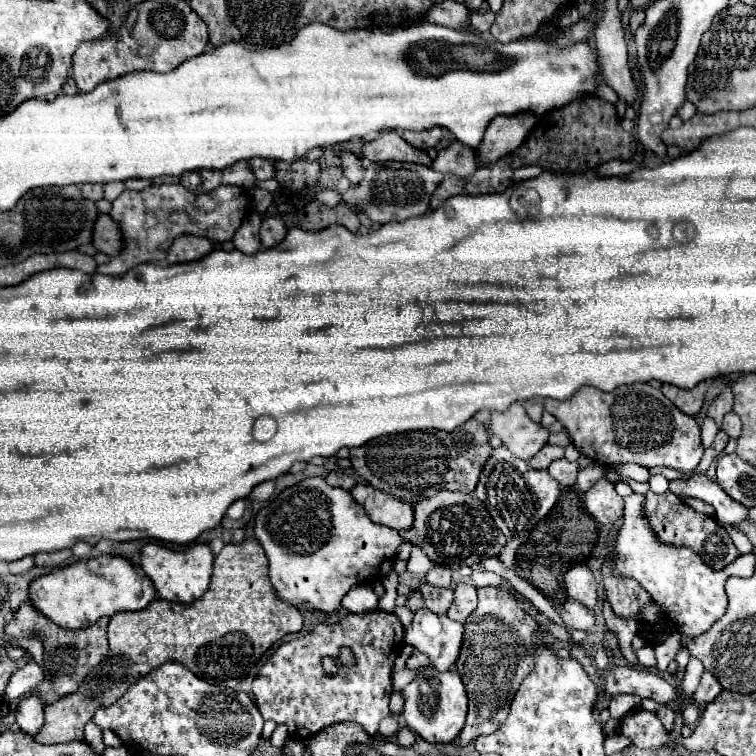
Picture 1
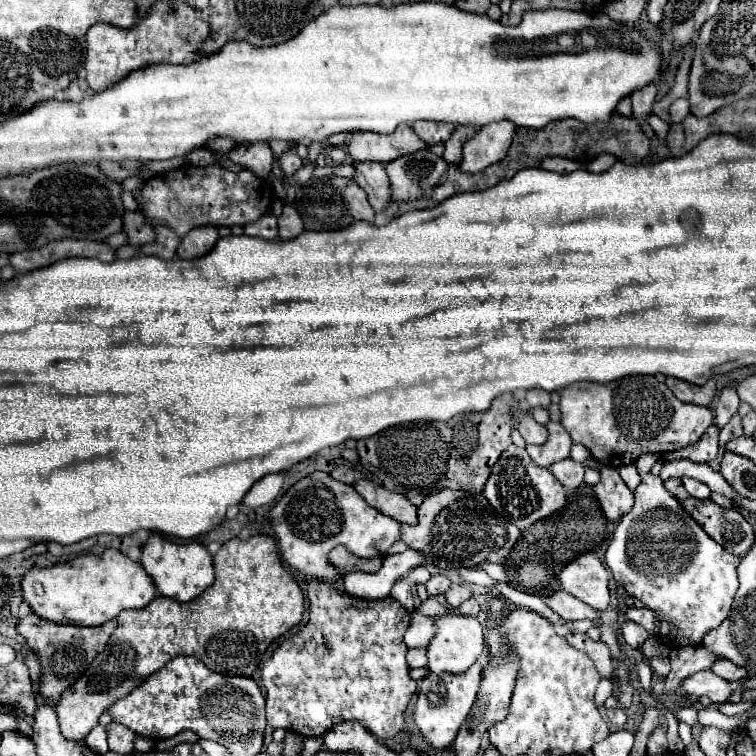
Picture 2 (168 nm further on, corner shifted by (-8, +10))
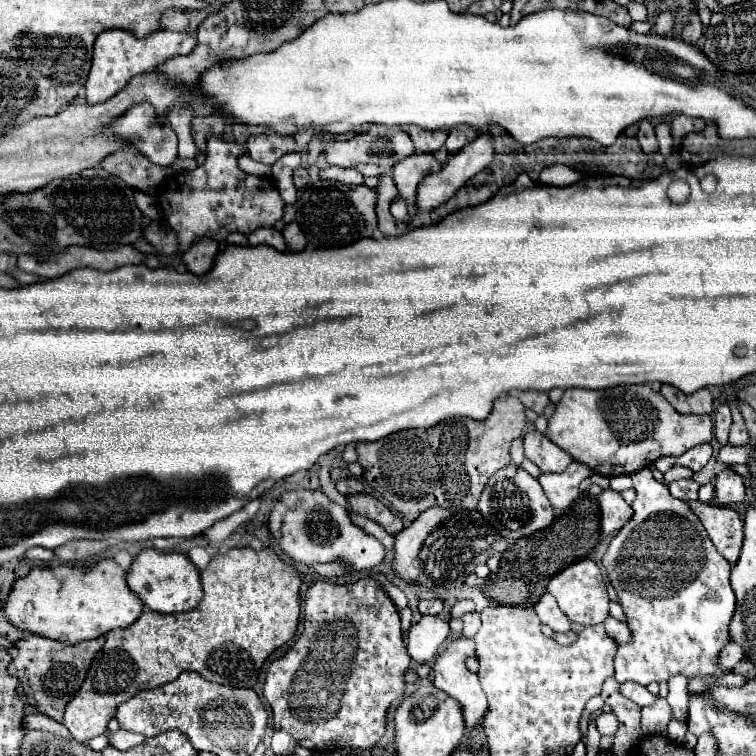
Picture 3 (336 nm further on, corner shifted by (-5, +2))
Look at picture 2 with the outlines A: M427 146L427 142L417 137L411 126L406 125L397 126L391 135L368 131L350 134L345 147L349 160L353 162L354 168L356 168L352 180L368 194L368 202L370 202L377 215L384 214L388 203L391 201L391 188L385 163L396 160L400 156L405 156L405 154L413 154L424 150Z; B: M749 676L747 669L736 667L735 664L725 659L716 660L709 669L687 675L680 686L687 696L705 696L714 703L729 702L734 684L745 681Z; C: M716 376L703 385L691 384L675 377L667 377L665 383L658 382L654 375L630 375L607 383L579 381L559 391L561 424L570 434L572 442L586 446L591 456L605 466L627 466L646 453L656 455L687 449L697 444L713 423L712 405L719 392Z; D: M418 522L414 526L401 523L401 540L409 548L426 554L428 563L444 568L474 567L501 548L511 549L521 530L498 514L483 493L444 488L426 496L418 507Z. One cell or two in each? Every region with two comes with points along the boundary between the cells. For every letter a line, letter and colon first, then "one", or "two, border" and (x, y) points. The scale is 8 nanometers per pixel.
A: two, border (352, 161), (372, 160), (384, 163)
B: two, border (708, 670), (721, 677), (733, 684)
C: two, border (665, 382), (665, 385), (678, 399), (684, 402), (711, 407)
D: one

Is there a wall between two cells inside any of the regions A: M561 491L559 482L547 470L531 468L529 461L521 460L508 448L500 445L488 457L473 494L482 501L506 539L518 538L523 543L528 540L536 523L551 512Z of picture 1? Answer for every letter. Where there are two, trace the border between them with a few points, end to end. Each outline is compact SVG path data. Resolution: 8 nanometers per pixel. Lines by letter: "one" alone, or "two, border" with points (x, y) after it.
A: one

